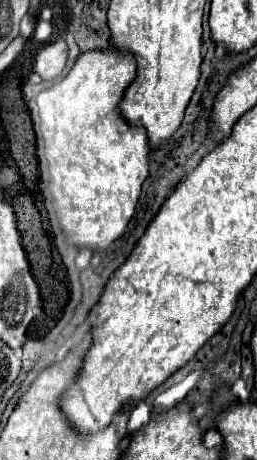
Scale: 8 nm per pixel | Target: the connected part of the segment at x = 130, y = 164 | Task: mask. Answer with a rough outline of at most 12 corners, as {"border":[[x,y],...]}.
{"border":[[82,52],[38,94],[66,240],[118,240],[148,176],[120,112],[130,52]]}

